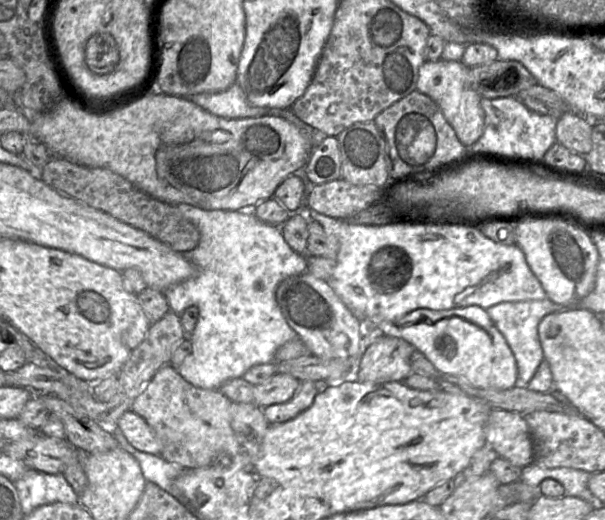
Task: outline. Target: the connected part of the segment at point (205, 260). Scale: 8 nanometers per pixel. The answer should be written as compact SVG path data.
M187 203L177 204L176 207L186 219L188 219L196 226L200 234L198 245L194 249L183 253L185 258L193 265L195 274L189 279L171 286L163 292L169 305L169 311L173 312L179 317L187 308L191 306L196 306L199 310L199 317L195 330L191 335L186 336L189 337L192 343L192 351L176 370L187 382L195 387L209 390L218 390L223 382L232 378L242 377L245 372L252 366L272 363L275 360L275 353L277 349L286 342L298 337L296 332L288 325L285 318L283 317L275 299L275 292L278 285L283 280L292 276L298 276L307 271L307 258L295 252L287 244L282 235L280 229L281 226L274 226L262 222L256 217L252 210L205 210Z

